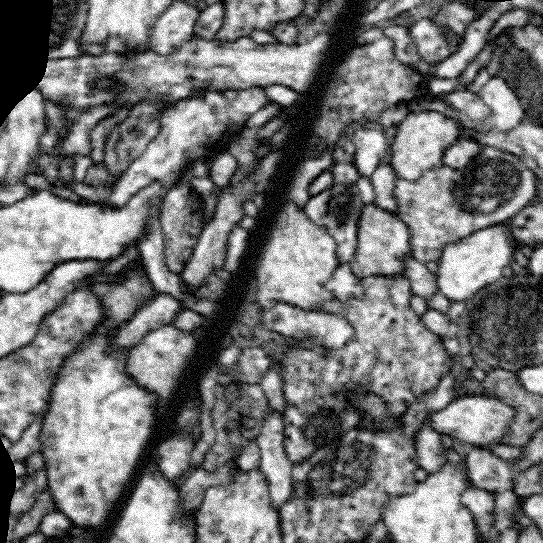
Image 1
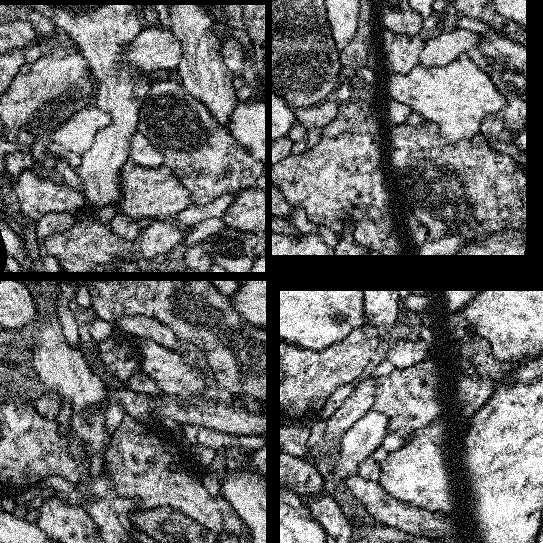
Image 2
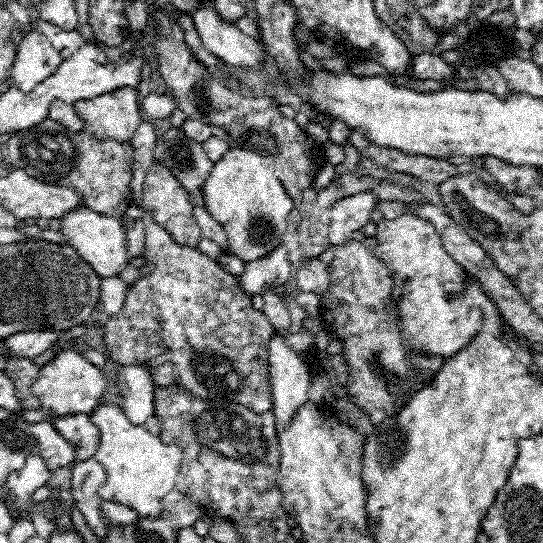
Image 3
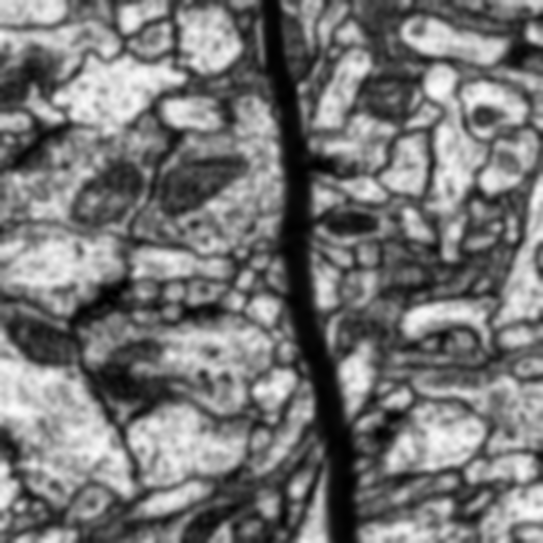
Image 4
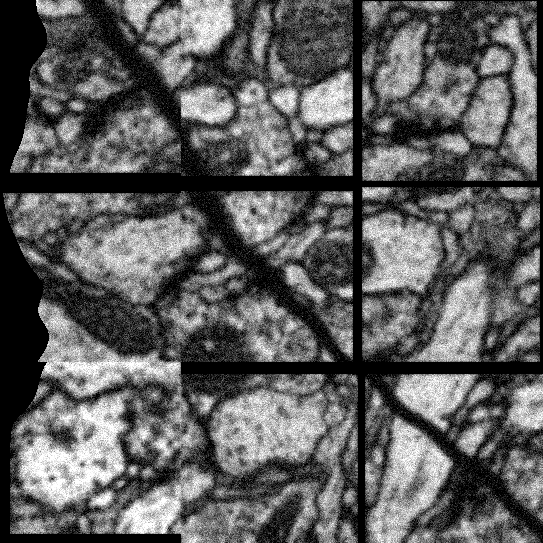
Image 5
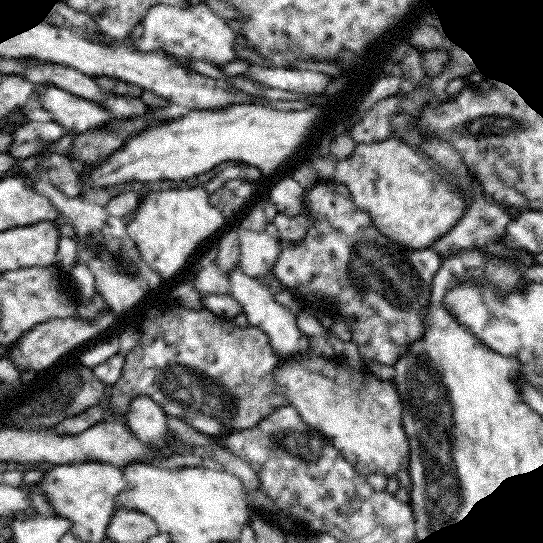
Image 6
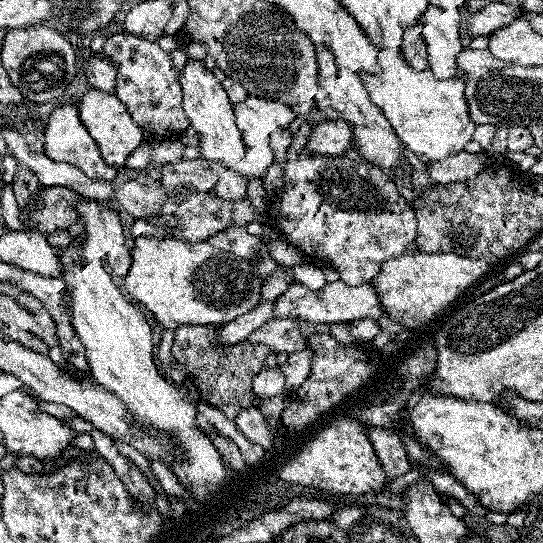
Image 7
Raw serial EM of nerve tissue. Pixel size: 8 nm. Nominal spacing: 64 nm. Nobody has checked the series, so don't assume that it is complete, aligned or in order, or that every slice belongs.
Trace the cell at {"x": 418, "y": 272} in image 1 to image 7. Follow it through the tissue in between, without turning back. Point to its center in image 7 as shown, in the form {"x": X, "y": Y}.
{"x": 231, "y": 186}

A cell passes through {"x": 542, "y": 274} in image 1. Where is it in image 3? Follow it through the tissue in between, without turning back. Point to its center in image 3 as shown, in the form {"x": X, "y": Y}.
{"x": 0, "y": 217}

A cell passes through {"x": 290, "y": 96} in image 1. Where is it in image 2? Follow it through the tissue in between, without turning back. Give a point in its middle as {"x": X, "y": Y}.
{"x": 114, "y": 412}

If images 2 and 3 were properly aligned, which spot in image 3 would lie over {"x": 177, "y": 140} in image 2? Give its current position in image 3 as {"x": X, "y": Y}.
{"x": 69, "y": 150}

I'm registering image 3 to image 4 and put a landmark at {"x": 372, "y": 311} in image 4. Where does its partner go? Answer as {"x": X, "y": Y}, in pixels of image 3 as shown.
{"x": 222, "y": 80}

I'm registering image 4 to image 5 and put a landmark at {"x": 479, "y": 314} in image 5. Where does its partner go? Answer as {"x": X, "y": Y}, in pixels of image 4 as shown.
{"x": 383, "y": 354}

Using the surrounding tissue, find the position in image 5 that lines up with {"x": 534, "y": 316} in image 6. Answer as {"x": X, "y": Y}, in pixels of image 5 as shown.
{"x": 110, "y": 437}

